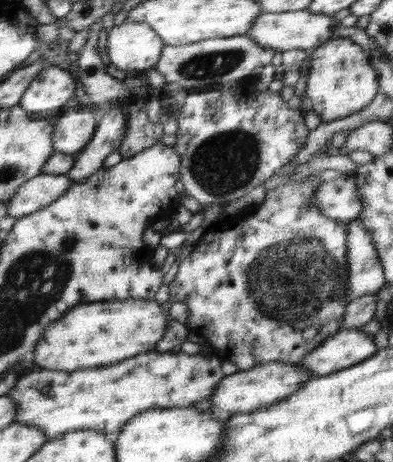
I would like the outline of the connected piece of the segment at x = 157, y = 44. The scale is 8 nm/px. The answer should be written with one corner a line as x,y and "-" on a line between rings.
125,19
120,25
111,27
105,48
106,54
109,56
109,62
117,70
122,70
126,73
127,71
143,73
156,66
155,64
157,64
157,60
161,56
164,45
161,37
155,33
149,24

